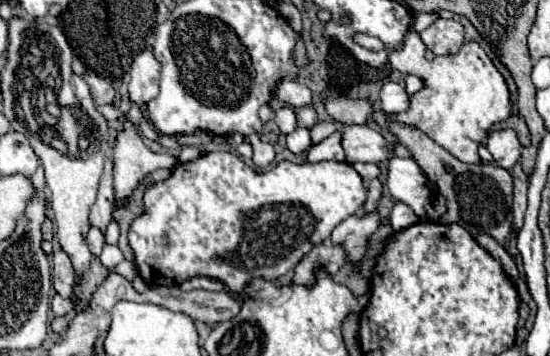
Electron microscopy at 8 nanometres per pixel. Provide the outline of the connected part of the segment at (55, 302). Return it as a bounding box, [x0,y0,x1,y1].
[52,295,72,317]

